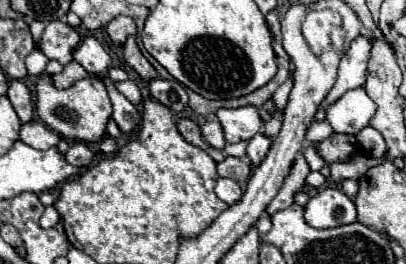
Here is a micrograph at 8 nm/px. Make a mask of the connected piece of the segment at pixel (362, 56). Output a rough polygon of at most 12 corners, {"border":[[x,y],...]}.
{"border":[[366,36],[350,42],[340,60],[338,80],[318,108],[344,92],[364,86],[372,42]]}

